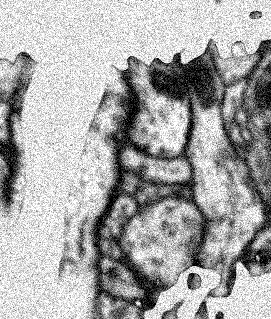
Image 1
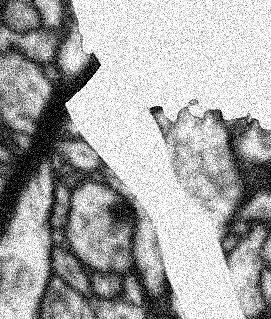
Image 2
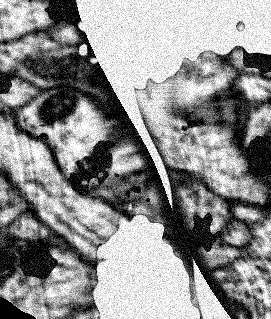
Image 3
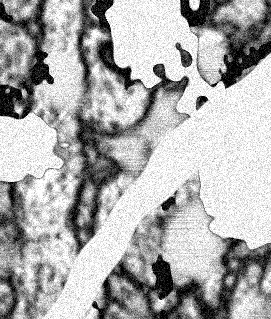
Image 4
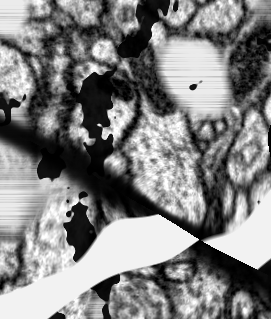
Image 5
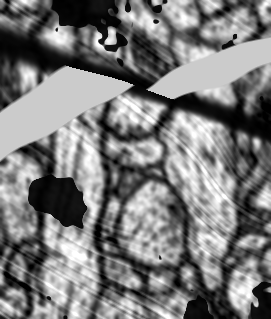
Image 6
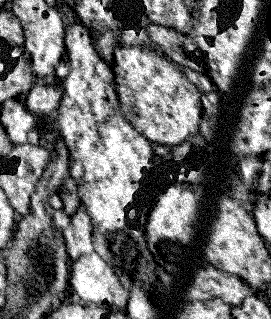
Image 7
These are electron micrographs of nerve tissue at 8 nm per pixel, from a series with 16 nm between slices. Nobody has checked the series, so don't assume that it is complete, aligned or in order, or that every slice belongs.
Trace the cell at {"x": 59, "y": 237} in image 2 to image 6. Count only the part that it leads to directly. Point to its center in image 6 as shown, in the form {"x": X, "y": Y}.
{"x": 108, "y": 247}

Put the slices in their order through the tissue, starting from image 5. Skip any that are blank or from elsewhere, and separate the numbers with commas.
5, 1, 7, 6, 3, 2, 4

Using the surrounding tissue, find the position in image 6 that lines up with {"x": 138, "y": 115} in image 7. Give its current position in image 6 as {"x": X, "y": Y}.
{"x": 172, "y": 207}

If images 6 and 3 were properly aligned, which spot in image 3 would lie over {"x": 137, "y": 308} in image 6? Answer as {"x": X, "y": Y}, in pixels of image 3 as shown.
{"x": 254, "y": 264}

